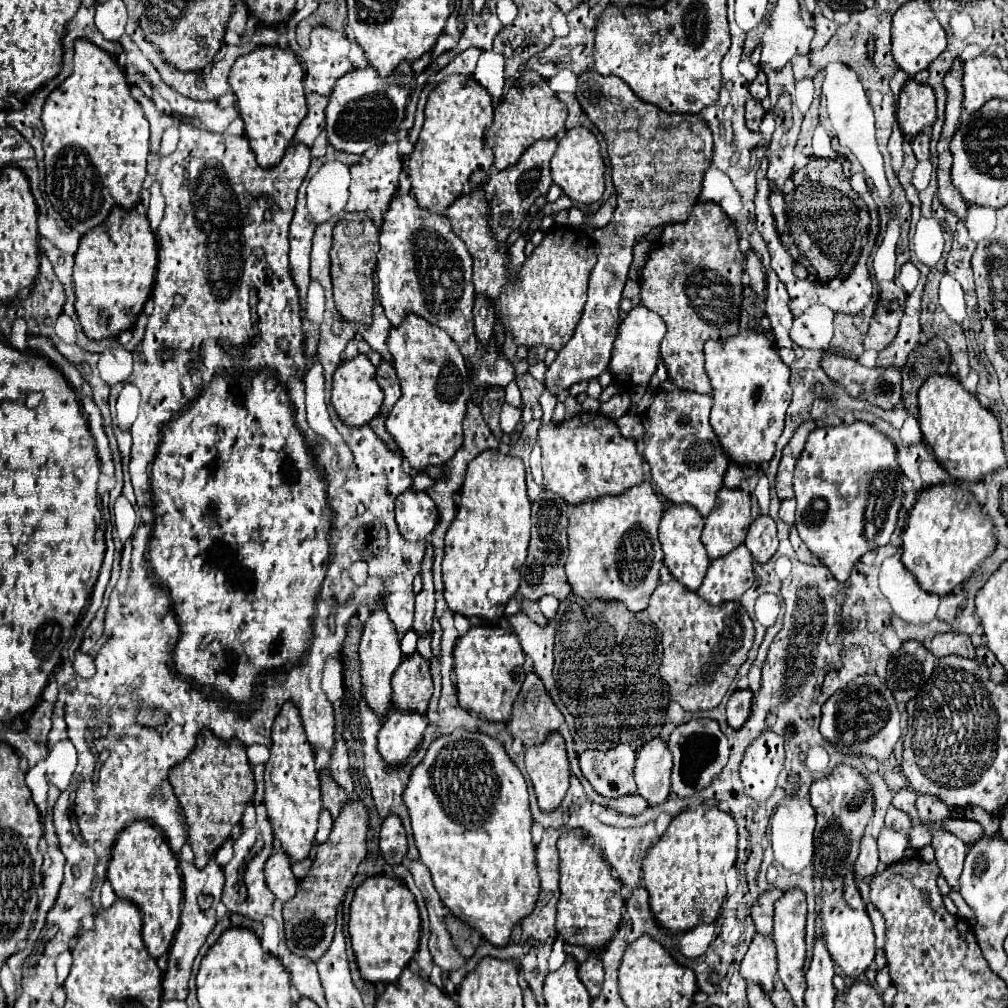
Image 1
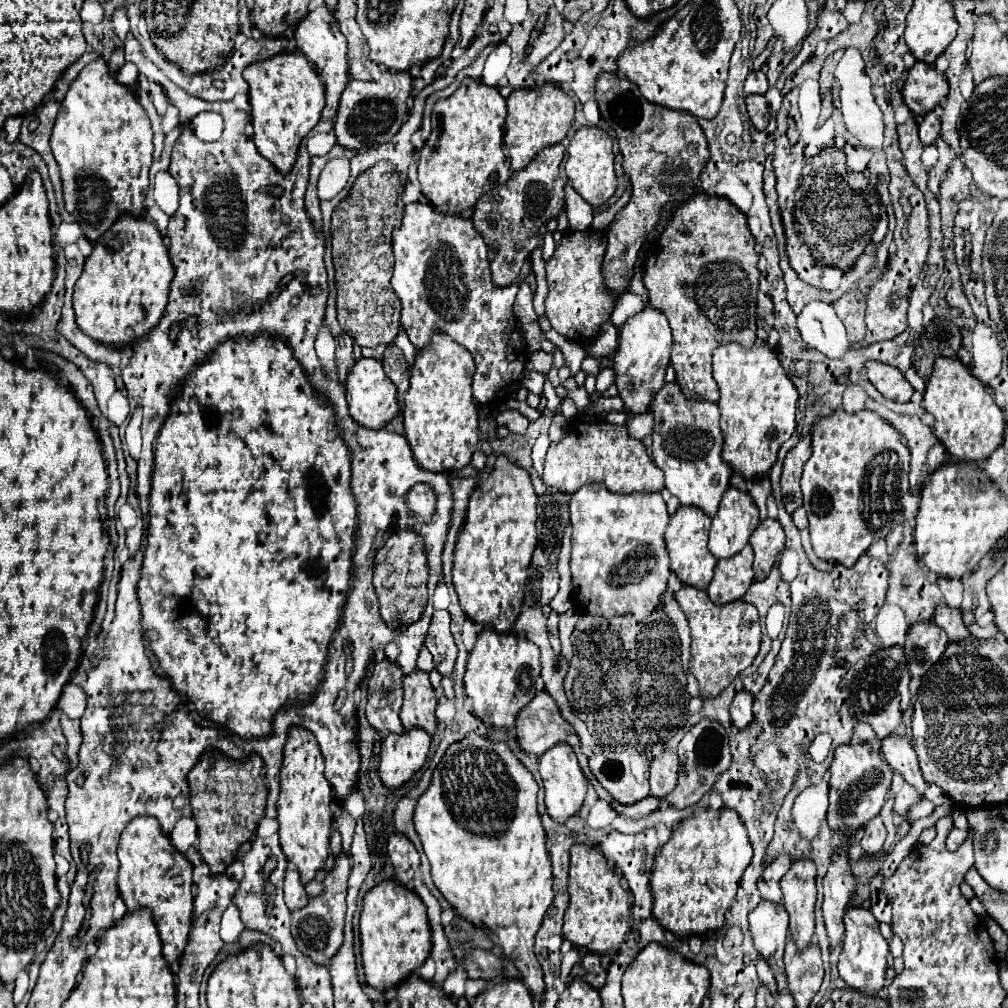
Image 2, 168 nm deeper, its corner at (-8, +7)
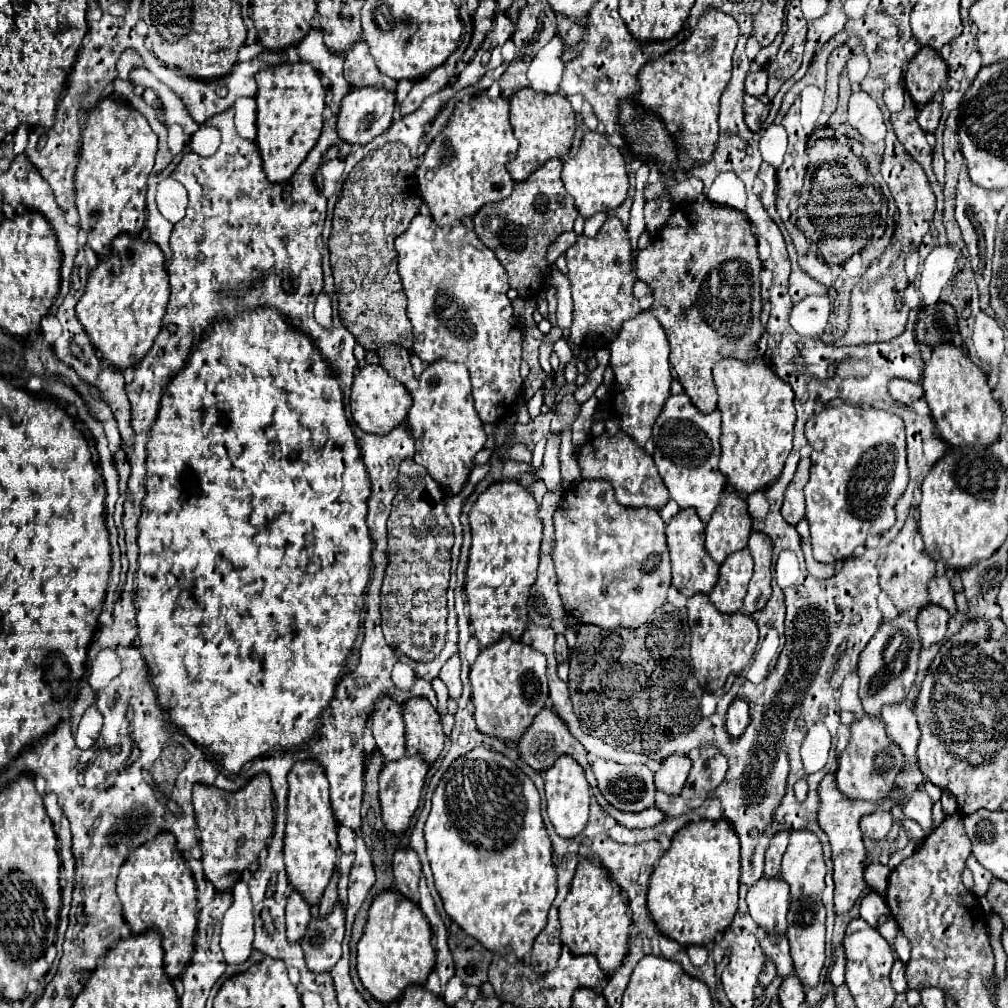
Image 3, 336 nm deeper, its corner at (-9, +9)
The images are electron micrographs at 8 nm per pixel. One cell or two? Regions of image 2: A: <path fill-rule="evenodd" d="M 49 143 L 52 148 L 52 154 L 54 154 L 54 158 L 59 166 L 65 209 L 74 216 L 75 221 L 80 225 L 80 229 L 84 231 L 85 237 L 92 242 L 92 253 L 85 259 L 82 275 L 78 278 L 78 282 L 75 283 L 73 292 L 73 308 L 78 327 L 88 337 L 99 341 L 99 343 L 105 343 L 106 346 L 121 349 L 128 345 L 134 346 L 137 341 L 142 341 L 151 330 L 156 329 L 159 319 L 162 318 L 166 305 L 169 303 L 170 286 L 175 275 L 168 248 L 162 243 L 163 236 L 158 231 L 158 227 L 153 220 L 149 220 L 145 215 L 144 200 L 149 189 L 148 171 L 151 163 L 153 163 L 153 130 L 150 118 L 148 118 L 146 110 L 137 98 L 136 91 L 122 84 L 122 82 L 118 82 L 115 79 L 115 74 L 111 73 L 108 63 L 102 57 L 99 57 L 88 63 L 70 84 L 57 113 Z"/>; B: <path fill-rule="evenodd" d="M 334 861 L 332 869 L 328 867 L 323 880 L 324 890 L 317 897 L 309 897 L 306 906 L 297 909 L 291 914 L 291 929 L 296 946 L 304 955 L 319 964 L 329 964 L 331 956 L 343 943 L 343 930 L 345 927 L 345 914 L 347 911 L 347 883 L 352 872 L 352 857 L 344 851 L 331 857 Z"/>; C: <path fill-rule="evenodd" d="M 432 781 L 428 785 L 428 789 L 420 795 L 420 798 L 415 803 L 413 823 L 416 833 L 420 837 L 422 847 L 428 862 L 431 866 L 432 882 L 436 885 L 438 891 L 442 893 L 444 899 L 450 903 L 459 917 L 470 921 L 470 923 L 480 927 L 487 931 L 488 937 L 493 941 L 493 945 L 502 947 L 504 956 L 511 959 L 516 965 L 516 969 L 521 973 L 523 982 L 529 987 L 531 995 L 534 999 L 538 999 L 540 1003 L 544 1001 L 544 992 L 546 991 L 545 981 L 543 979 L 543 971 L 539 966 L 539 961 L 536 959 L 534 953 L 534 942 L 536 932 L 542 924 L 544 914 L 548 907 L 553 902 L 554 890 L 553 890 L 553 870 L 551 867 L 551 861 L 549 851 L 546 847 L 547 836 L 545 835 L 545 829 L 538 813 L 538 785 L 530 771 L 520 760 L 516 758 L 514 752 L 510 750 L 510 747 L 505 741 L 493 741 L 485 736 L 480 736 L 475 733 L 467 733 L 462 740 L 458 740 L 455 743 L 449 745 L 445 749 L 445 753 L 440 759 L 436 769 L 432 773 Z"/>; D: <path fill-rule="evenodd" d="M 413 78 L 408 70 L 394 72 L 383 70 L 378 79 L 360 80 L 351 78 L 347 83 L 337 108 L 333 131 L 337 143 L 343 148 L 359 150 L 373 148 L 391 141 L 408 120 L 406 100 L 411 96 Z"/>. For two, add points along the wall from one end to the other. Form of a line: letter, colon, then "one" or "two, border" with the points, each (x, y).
A: two, border (144, 215), (134, 216), (123, 211), (92, 242)
B: one
C: one
D: one

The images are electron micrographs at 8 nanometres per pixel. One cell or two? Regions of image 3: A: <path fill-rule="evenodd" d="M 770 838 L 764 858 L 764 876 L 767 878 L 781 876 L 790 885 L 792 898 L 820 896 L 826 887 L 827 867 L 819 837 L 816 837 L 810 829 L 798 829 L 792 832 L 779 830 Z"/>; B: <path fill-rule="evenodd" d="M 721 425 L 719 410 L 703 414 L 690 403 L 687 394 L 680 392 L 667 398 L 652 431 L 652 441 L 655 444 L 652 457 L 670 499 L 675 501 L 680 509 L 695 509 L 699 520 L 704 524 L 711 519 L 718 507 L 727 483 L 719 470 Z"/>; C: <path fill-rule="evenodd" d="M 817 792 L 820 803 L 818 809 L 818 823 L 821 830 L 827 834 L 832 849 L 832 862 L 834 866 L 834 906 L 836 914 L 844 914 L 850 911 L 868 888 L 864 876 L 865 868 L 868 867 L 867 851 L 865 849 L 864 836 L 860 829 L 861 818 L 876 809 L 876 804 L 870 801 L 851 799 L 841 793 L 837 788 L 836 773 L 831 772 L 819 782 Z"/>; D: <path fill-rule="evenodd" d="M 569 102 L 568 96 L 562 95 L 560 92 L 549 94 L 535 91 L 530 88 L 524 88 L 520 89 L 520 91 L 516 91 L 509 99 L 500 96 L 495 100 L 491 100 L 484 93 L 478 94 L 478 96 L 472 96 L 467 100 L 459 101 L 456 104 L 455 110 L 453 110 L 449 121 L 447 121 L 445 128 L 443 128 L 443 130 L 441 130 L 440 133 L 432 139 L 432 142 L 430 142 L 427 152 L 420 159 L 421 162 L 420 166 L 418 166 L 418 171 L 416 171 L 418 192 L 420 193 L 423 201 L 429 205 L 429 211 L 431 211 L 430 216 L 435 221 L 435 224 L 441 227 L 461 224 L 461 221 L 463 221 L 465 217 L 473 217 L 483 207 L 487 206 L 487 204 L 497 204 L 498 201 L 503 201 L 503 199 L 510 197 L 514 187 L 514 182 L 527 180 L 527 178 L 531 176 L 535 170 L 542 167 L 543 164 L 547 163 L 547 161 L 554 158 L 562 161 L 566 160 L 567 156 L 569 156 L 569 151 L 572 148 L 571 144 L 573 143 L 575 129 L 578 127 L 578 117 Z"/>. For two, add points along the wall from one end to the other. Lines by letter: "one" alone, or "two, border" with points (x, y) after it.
A: two, border (790, 832), (786, 848), (781, 857), (780, 875)
B: one
C: one
D: two, border (508, 99), (509, 122), (518, 145), (516, 154), (507, 164), (508, 173), (513, 182)

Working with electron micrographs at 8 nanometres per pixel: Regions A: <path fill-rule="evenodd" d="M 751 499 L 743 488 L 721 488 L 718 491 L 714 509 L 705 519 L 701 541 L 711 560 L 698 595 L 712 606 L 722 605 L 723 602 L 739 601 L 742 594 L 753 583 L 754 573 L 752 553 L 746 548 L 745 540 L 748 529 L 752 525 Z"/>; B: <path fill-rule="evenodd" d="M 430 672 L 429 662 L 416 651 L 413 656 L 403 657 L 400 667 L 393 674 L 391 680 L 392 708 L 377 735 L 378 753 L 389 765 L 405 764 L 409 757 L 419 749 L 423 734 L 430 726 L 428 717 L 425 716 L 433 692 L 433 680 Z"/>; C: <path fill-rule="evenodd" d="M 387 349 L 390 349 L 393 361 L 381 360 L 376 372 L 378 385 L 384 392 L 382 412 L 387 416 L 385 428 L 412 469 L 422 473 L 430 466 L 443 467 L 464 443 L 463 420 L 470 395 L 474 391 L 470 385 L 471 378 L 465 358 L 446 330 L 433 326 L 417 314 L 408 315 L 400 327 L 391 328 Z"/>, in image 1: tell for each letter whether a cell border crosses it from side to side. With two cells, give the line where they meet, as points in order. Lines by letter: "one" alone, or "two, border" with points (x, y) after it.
A: two, border (744, 544), (741, 543), (724, 555), (711, 561)
B: two, border (392, 708), (399, 711), (416, 711), (424, 715)
C: two, border (393, 361), (392, 364), (399, 381), (400, 394), (393, 406), (385, 412)

